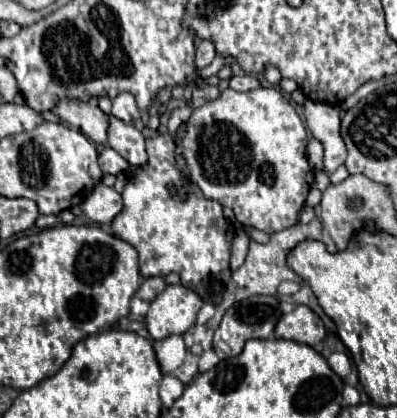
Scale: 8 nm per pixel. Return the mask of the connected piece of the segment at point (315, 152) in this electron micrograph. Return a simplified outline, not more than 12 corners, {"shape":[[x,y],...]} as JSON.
{"shape":[[317,139],[307,145],[307,159],[313,169],[323,167],[323,145]]}

